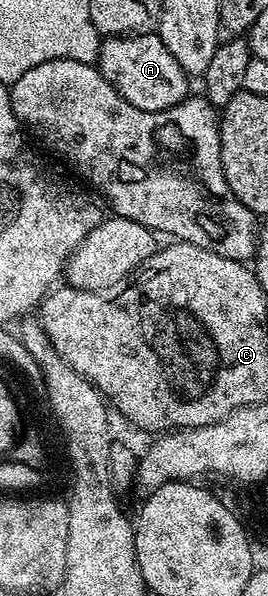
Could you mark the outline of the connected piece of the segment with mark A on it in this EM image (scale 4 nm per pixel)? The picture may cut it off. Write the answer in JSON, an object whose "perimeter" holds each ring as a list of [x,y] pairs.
{"perimeter":[[[158,34],[142,36],[108,36],[99,45],[97,61],[99,73],[108,80],[137,110],[165,110],[183,103],[189,95],[187,71],[165,50],[165,42],[161,42]]]}

